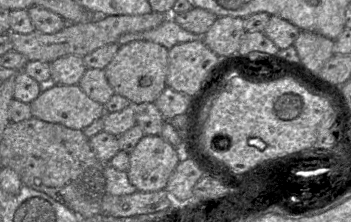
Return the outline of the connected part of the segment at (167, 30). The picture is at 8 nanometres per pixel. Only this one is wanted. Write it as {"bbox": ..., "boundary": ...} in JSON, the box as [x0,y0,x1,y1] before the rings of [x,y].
{"bbox":[117,16,202,50],"boundary":[[[168,16],[158,27],[148,31],[124,34],[119,37],[117,43],[121,46],[135,40],[144,40],[158,43],[169,50],[177,44],[198,39],[202,39],[202,36],[197,36],[185,30]]]}

